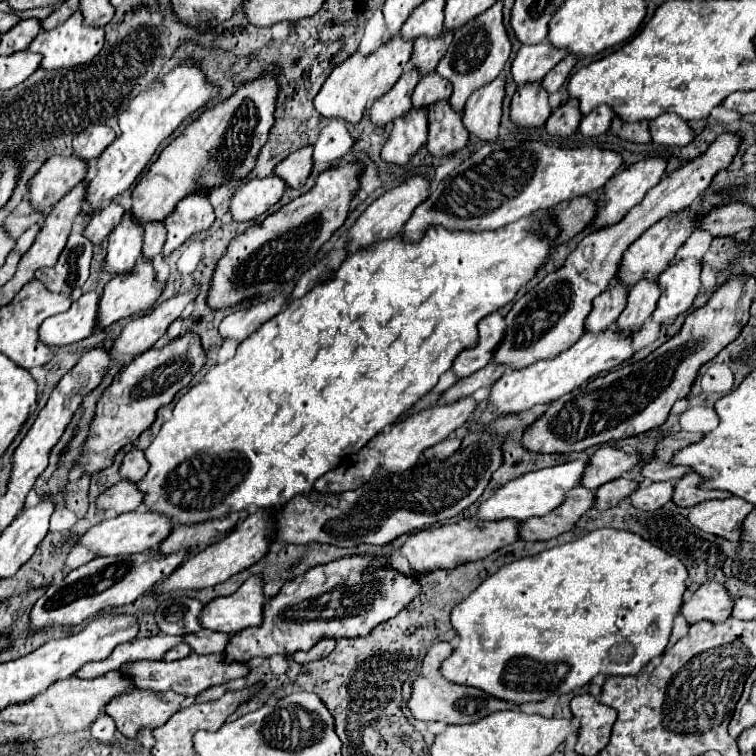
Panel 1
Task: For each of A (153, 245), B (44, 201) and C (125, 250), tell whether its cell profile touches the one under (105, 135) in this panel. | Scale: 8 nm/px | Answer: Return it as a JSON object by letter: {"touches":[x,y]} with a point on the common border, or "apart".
{"A":"apart","B":{"touches":[80,157]},"C":"apart"}

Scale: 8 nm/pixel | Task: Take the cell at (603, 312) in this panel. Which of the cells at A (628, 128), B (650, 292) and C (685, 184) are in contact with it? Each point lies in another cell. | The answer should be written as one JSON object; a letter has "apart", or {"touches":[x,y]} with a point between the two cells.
{"A":"apart","B":{"touches":[624,307]},"C":{"touches":[593,302]}}

